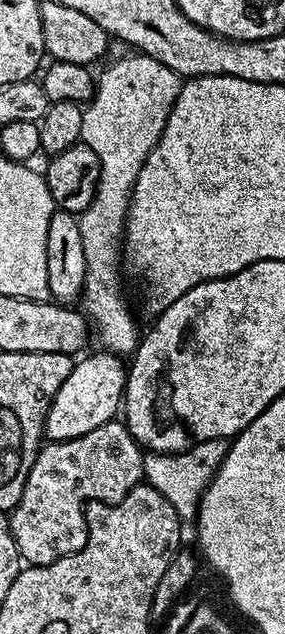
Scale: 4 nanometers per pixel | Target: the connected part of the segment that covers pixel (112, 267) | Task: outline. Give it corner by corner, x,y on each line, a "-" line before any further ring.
129,53
123,59
115,61
111,67
106,67
102,71
102,76
99,74
96,79
96,86
94,89
94,98
89,100
85,104
82,113
82,137
81,142
86,143
92,149
92,153
96,153
96,157
100,161
102,168
100,169
100,181
98,182
98,188
94,194
94,200
92,205
88,205
88,209
81,212
78,228
82,234
82,240
84,241
84,257
86,258
86,280
84,281
84,289
80,296
80,307
84,312
87,319
90,320
93,330
96,332
96,339
99,339
101,346
105,350
113,351
114,354
123,357
129,356
132,349
137,348
140,342
140,330
134,324
134,315
130,312
128,304
122,300
122,279
118,276
118,259
120,263
120,256
124,251
124,232
126,229
126,210
130,208
130,195
134,191
134,182
138,180
138,174
140,169
144,165
144,161
148,157
148,153
152,153
152,149
156,145
156,141
160,141
160,133
164,133
164,125
168,121
168,113
172,109
172,105
176,101
176,97
180,93
180,89
183,85
183,80
172,69
168,69
168,65
160,65
160,61
156,61
152,57
141,53

